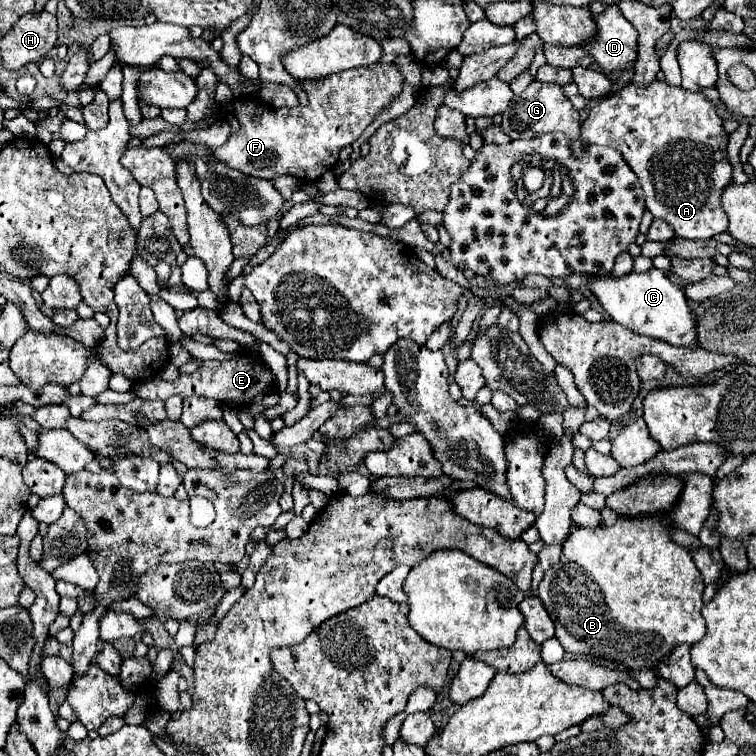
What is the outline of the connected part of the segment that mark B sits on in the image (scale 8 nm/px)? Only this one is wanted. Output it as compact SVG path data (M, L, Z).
M637 516L637 518L617 518L613 526L597 526L597 528L577 528L573 526L561 552L559 564L549 568L539 582L539 598L543 606L547 608L551 620L555 622L555 638L561 642L565 652L579 654L579 656L591 656L591 658L603 658L611 660L615 664L623 664L627 670L655 670L659 662L663 662L677 646L681 644L695 644L705 636L705 620L701 616L703 608L703 578L697 570L689 548L679 546L671 540L667 524L659 516Z

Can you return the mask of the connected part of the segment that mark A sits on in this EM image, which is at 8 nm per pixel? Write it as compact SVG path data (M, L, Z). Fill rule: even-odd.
M665 80L629 84L589 110L589 116L581 122L579 138L591 144L611 146L623 154L639 178L647 210L655 218L663 218L675 230L677 238L713 238L727 230L727 214L721 206L723 188L731 182L733 174L733 166L727 158L727 132L723 130L723 120L717 116L717 108L701 92L687 92Z

